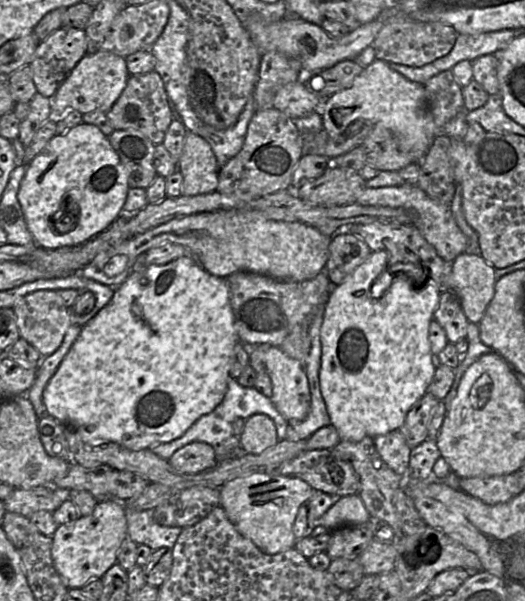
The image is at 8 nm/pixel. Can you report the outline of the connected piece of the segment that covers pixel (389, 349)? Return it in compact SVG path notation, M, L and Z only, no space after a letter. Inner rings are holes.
M387 249L371 252L341 284L332 287L324 308L320 390L331 425L336 428L341 441L357 443L365 437L375 438L399 430L409 410L428 392L437 367L429 342L429 326L441 292L426 274L424 282L415 285L405 273L406 267L411 265L399 262L389 265L389 258ZM385 271L389 271L393 281L382 295L374 297L371 287Z

